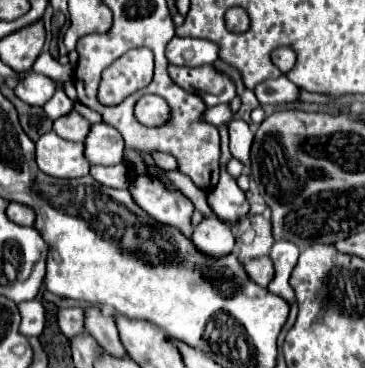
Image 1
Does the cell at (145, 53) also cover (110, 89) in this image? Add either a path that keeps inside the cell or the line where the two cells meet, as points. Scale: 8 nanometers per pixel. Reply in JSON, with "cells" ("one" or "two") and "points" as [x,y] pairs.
{"cells":"one","points":[[135,82],[126,89]]}

